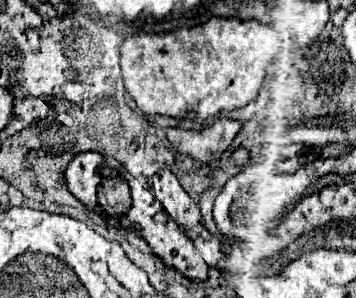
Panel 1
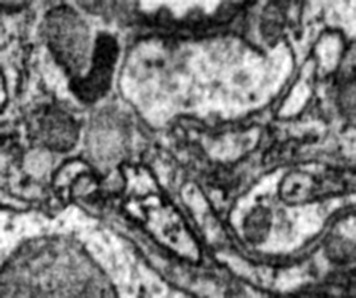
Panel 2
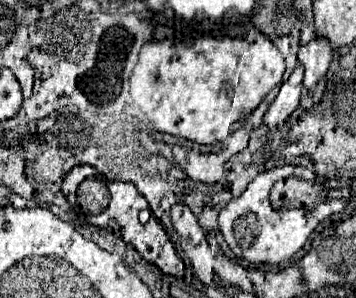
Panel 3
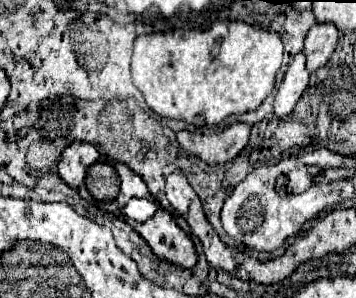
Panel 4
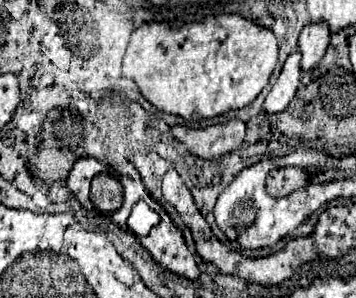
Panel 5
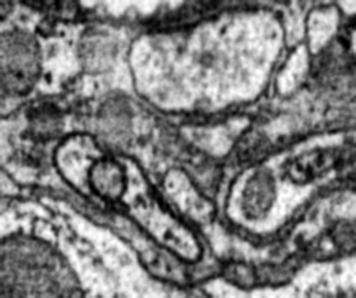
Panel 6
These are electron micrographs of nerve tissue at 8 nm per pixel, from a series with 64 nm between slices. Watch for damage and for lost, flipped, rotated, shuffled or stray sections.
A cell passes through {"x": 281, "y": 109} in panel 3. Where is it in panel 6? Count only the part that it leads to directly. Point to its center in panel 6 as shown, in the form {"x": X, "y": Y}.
{"x": 296, "y": 68}

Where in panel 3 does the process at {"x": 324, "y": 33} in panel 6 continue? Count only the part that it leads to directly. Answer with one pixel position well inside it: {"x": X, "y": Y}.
{"x": 317, "y": 57}

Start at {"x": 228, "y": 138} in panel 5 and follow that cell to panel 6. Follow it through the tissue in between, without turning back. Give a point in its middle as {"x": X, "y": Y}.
{"x": 218, "y": 140}

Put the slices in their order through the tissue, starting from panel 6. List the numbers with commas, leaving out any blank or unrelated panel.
6, 1, 4, 5, 2, 3

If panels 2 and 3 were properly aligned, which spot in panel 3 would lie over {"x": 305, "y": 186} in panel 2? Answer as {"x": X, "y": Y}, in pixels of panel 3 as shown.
{"x": 295, "y": 186}

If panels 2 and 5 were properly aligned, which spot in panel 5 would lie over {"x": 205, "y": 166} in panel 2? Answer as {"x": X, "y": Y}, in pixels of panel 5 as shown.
{"x": 188, "y": 165}

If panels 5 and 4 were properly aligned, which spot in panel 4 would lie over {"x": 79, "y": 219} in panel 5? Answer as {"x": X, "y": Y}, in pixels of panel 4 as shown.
{"x": 73, "y": 210}

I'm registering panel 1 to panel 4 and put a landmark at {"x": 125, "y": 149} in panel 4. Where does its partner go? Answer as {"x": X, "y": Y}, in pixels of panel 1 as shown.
{"x": 114, "y": 150}

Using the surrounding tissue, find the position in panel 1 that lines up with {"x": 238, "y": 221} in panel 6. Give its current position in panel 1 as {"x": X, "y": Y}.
{"x": 228, "y": 222}

